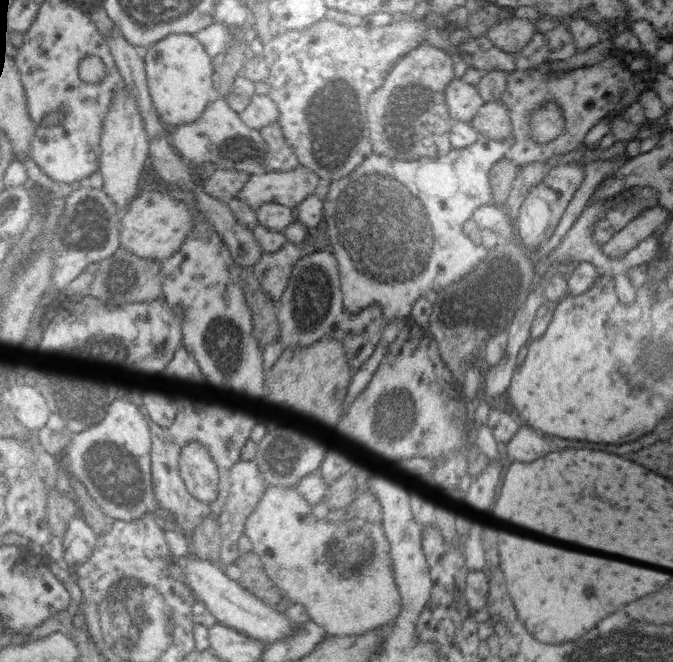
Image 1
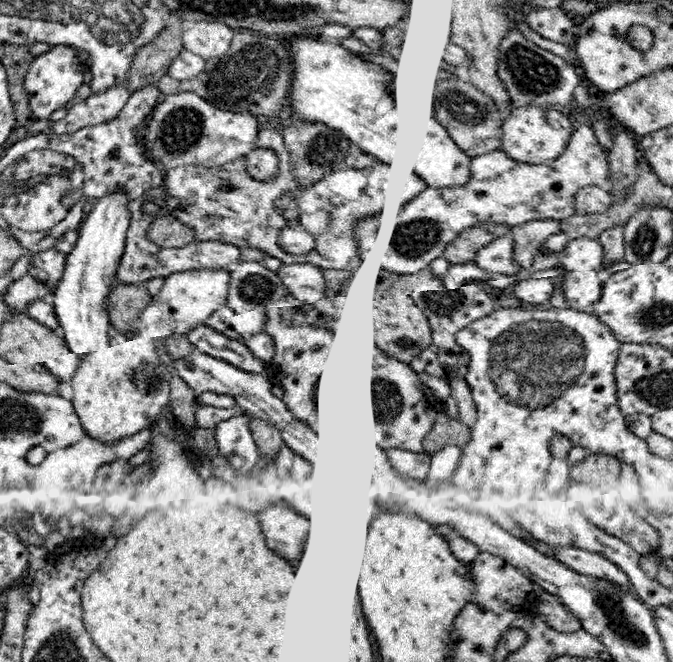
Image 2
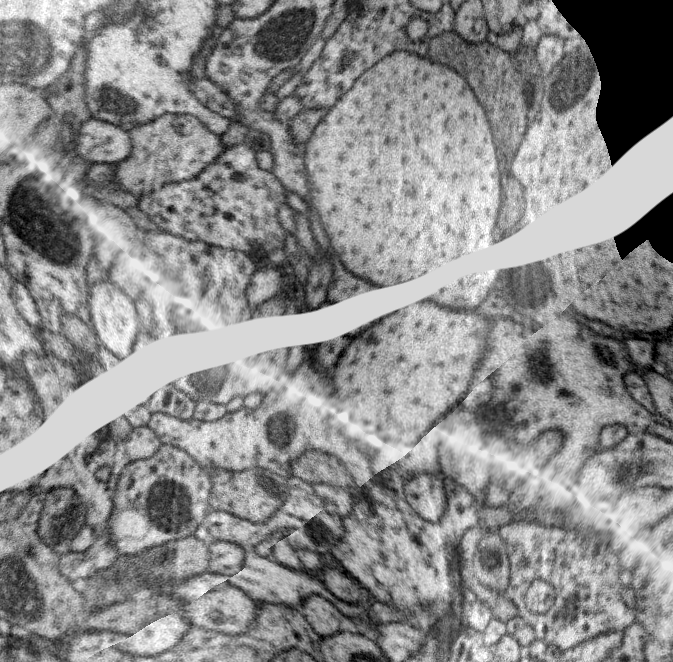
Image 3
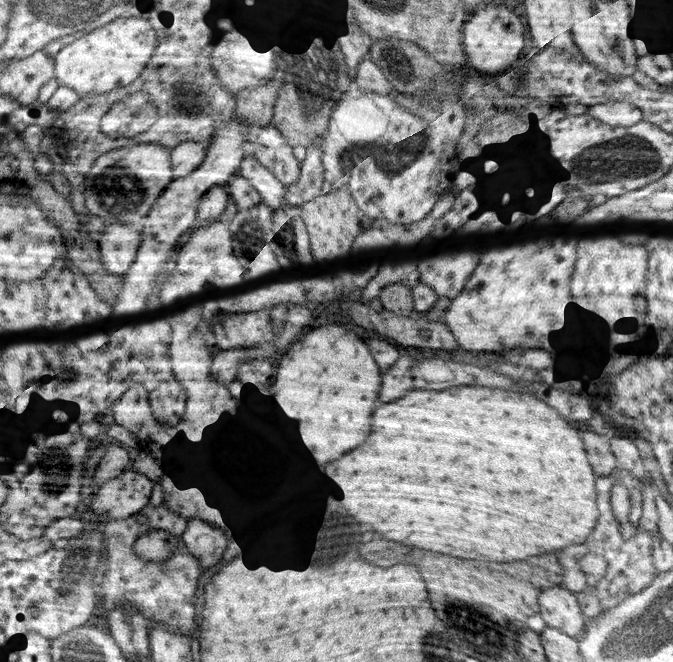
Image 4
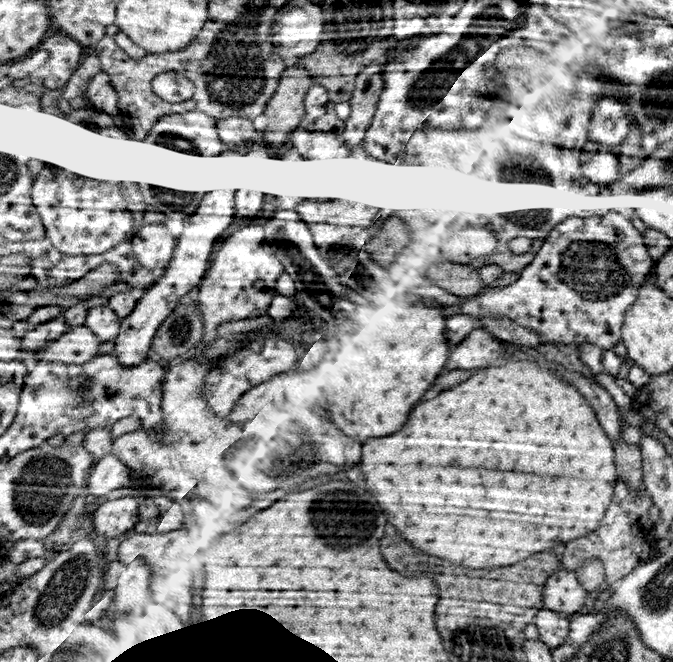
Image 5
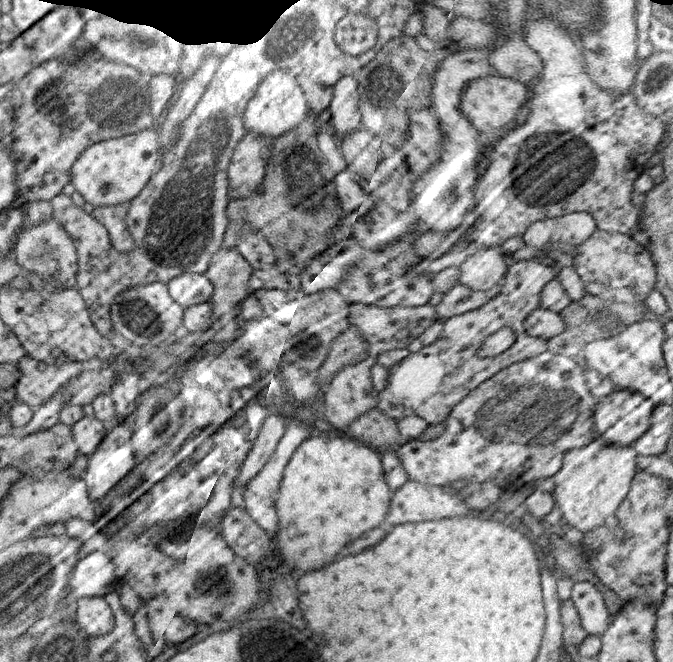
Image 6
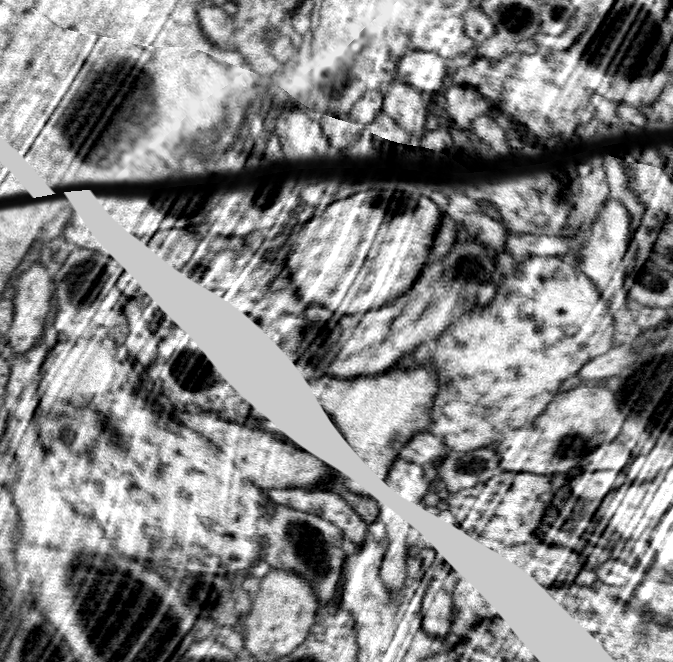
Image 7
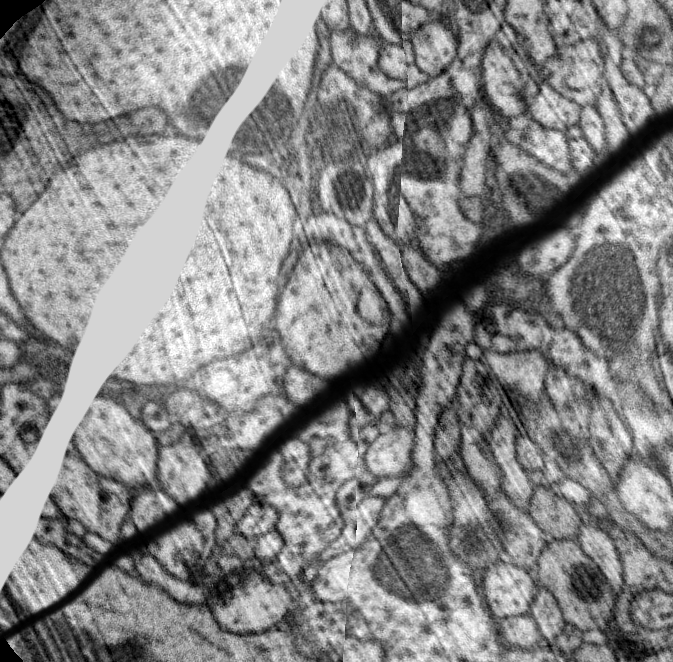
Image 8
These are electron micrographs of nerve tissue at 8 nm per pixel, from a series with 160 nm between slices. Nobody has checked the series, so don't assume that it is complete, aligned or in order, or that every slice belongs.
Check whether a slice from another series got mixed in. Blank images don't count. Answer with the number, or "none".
7

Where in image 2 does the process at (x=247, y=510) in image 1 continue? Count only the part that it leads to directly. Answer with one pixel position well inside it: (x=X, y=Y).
(x=142, y=260)

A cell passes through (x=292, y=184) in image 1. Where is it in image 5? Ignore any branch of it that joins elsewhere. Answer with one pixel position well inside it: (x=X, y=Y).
(x=153, y=245)

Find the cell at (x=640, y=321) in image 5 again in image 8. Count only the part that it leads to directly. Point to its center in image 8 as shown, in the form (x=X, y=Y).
(x=110, y=441)

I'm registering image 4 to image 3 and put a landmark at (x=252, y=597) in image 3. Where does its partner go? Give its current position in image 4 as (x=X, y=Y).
(x=223, y=101)

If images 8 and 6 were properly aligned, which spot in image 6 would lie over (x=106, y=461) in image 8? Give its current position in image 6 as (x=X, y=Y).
(x=608, y=493)

